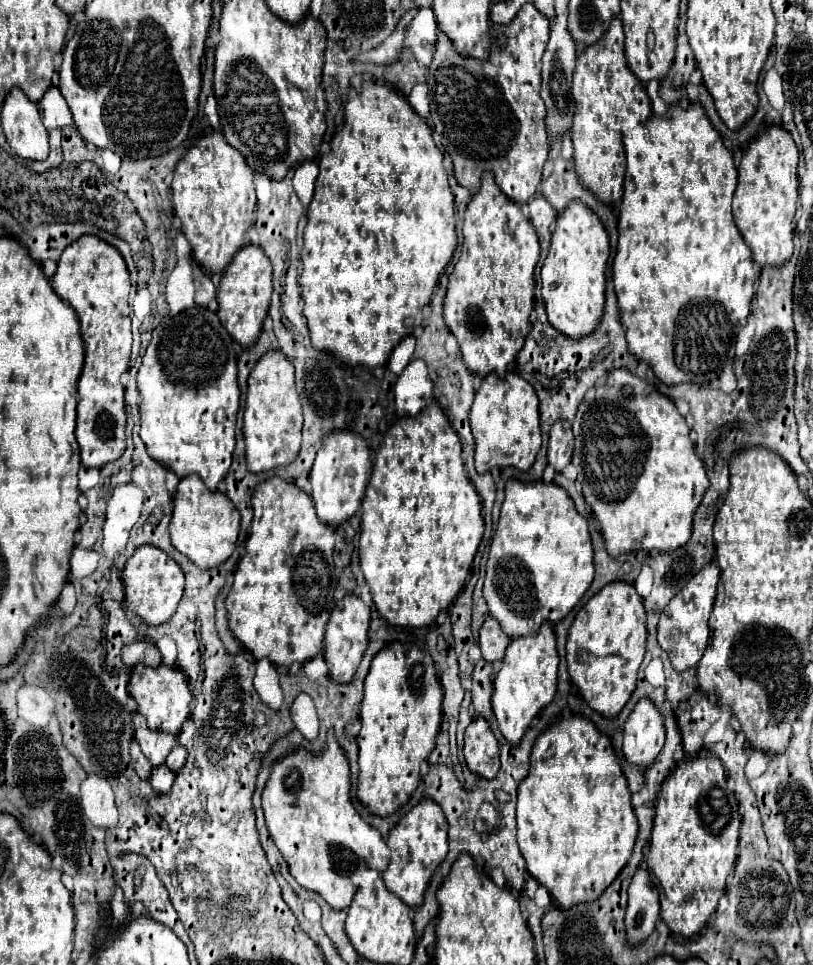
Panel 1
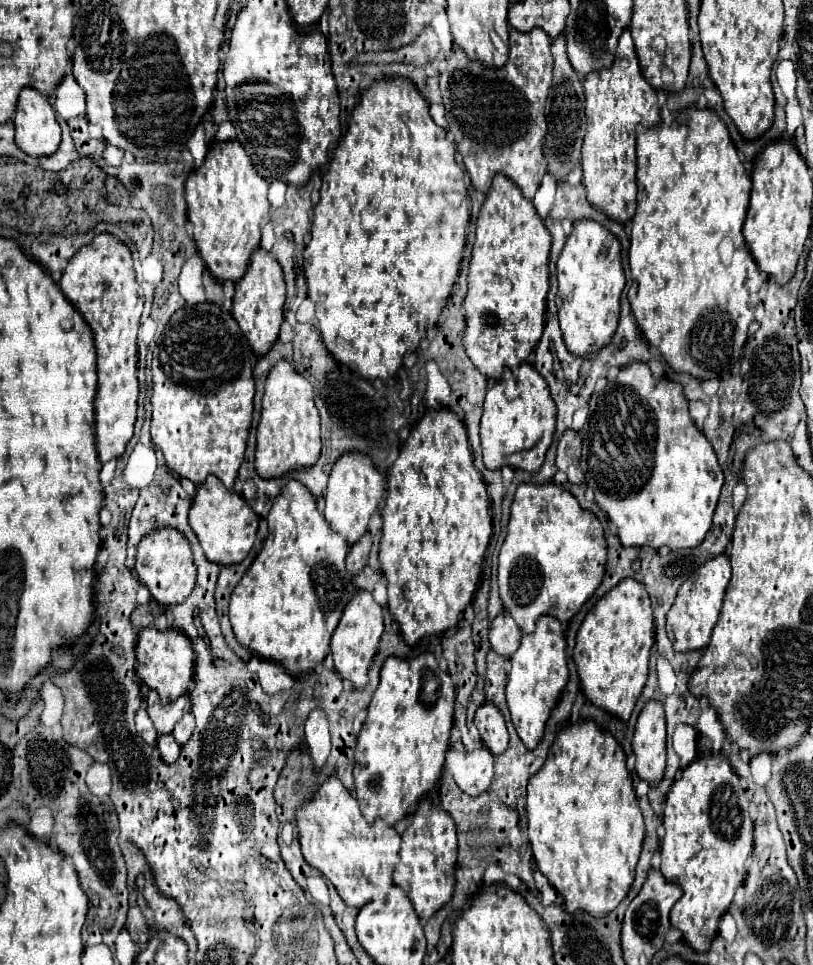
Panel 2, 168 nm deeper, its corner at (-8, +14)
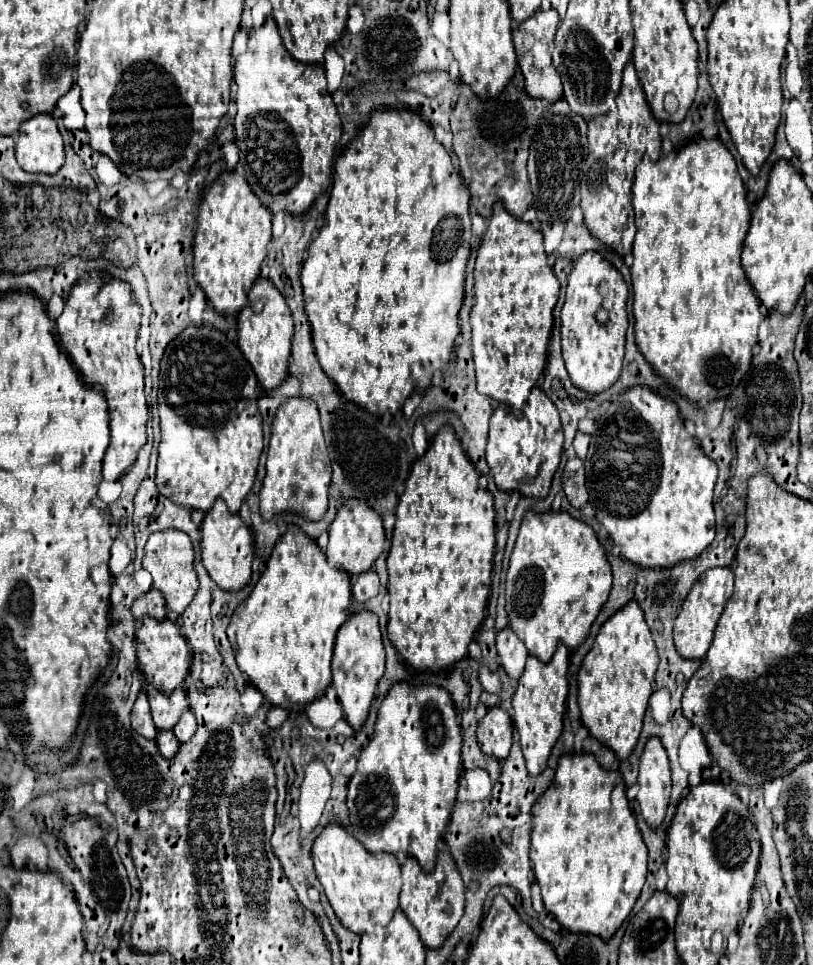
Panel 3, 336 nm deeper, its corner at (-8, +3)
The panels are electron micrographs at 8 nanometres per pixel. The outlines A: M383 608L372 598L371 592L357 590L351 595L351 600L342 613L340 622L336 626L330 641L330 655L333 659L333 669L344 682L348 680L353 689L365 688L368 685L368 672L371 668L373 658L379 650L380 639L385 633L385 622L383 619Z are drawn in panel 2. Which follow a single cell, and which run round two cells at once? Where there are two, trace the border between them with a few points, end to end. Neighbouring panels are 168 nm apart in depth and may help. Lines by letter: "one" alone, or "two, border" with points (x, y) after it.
A: one

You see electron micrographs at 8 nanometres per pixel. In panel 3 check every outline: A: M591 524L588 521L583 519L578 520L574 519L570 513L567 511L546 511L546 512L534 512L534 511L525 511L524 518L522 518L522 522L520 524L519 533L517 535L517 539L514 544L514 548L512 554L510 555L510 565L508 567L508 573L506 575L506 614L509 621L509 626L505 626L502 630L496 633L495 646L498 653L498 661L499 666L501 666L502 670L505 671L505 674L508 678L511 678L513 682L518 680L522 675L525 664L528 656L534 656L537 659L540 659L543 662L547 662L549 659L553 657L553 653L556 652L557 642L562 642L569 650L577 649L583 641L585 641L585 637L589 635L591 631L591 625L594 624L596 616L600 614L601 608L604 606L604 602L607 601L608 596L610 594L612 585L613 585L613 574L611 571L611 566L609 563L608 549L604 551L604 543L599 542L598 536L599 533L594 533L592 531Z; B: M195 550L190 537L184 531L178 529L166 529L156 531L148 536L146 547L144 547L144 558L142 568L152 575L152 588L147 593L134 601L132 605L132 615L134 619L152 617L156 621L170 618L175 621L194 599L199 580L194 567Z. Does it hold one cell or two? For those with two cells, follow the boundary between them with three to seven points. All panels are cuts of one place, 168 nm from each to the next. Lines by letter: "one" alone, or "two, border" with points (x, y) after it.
A: two, border (509, 626), (524, 645), (529, 655)
B: two, border (152, 588), (155, 588), (163, 598), (167, 617)

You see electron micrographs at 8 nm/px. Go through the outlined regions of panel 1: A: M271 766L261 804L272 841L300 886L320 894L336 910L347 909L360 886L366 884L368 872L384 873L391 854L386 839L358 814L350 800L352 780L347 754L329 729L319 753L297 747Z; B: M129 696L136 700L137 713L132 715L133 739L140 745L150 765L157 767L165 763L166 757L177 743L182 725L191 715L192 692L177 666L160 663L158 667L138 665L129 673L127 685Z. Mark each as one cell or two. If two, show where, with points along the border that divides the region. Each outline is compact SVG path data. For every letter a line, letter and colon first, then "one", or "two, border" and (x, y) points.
A: one
B: two, border (137, 713), (143, 717), (151, 729), (175, 736)

